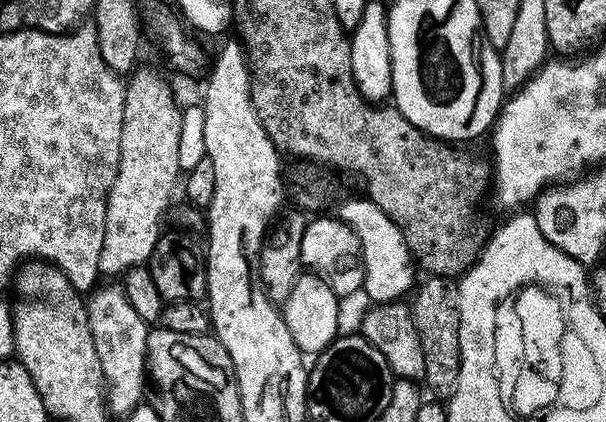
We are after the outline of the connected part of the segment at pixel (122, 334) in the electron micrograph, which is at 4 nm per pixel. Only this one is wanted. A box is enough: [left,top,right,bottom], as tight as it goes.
[85,285,149,404]

